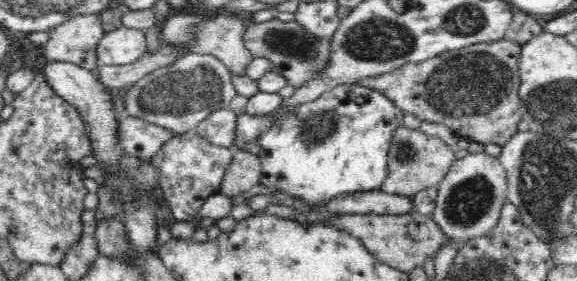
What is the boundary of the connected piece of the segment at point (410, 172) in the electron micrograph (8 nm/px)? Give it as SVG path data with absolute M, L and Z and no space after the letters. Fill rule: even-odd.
M400 127L392 136L388 150L388 176L379 186L382 192L400 196L414 196L430 186L439 186L455 161L455 148L438 137L426 135L419 129Z

